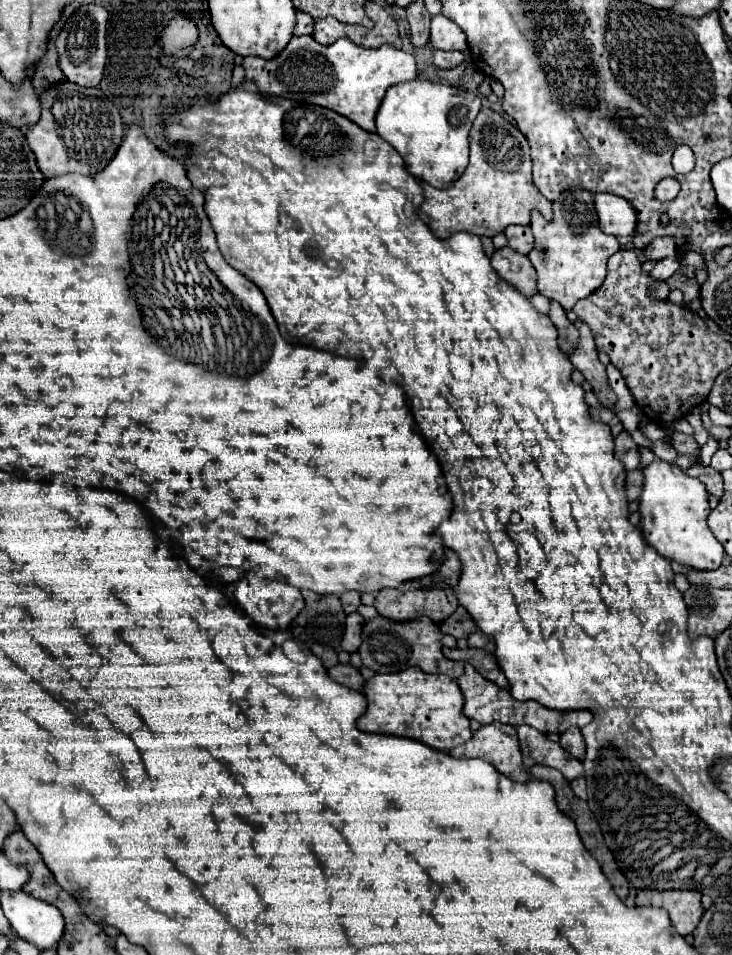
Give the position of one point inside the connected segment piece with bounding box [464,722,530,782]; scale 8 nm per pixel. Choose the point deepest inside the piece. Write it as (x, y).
(496, 743)

